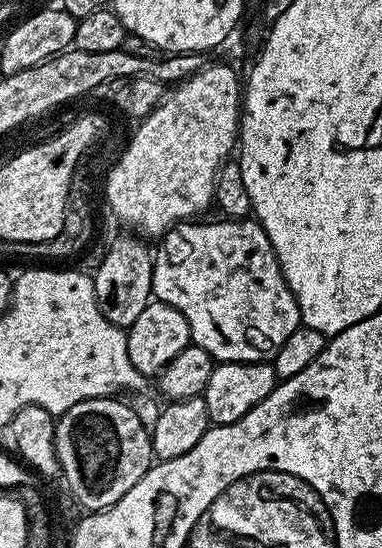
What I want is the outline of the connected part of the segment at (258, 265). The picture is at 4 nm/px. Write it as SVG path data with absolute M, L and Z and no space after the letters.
M224 218L223 223L184 221L171 228L158 240L159 251L153 255L151 289L160 303L175 307L187 319L191 343L205 349L216 361L229 363L266 363L285 345L289 333L301 325L299 306L287 288L279 259L269 237L255 221Z

